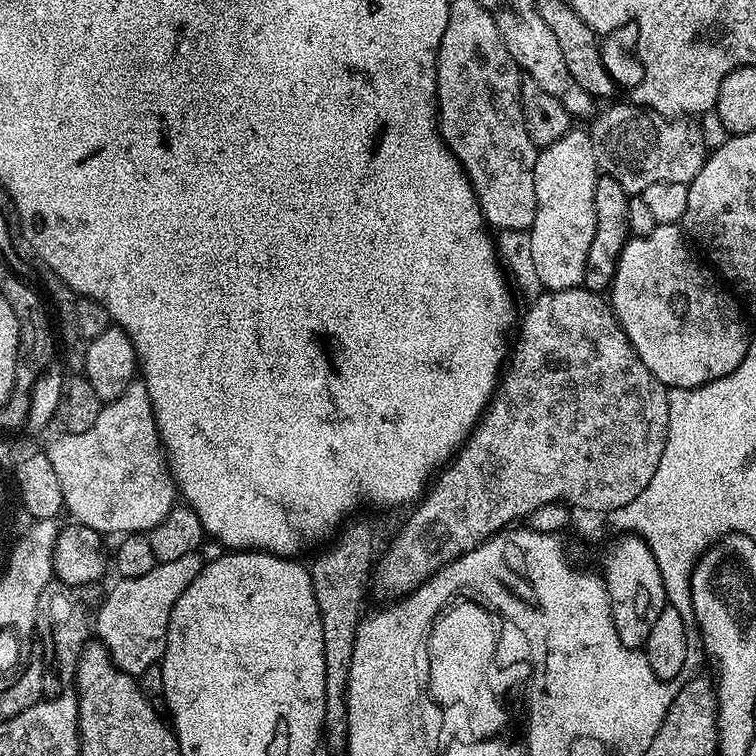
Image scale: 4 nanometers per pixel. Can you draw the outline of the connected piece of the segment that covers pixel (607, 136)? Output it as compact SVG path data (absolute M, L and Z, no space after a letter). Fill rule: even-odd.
M635 102L627 103L612 104L591 121L590 135L597 169L614 178L614 182L630 194L642 194L646 186L654 186L654 182L691 184L706 159L703 138L692 137L691 130L680 125L683 123L673 123L669 117L642 108Z

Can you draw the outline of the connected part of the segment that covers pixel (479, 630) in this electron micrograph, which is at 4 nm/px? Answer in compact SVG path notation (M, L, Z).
M453 603L432 625L432 633L429 636L431 696L439 701L455 702L475 697L475 692L485 687L486 673L493 667L497 635L497 621L484 604Z

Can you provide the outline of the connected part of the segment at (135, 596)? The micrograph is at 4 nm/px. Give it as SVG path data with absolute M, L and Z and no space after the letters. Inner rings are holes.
M191 552L174 562L156 564L146 574L138 574L138 578L120 578L108 592L108 597L100 604L94 614L94 632L99 643L106 646L110 658L123 672L139 678L146 666L154 666L164 659L170 610L174 610L174 602L198 578L204 569L206 560L203 555Z

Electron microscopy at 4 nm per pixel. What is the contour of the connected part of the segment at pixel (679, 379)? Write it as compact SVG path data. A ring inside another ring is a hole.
M657 224L656 229L650 234L646 234L645 236L632 236L626 242L626 246L618 258L618 270L614 274L614 282L610 289L612 312L618 318L618 322L626 334L626 338L630 338L634 350L638 354L638 358L642 358L642 362L646 362L646 370L650 370L650 374L654 374L654 378L658 378L658 382L662 382L664 387L669 390L674 388L700 388L703 384L709 384L718 378L726 378L726 374L738 370L742 358L746 358L746 354L748 353L750 333L748 333L747 322L749 323L749 321L746 319L737 297L733 295L727 287L721 286L718 283L717 277L713 275L703 263L700 265L699 262L692 257L691 250L693 251L683 231L675 224Z

